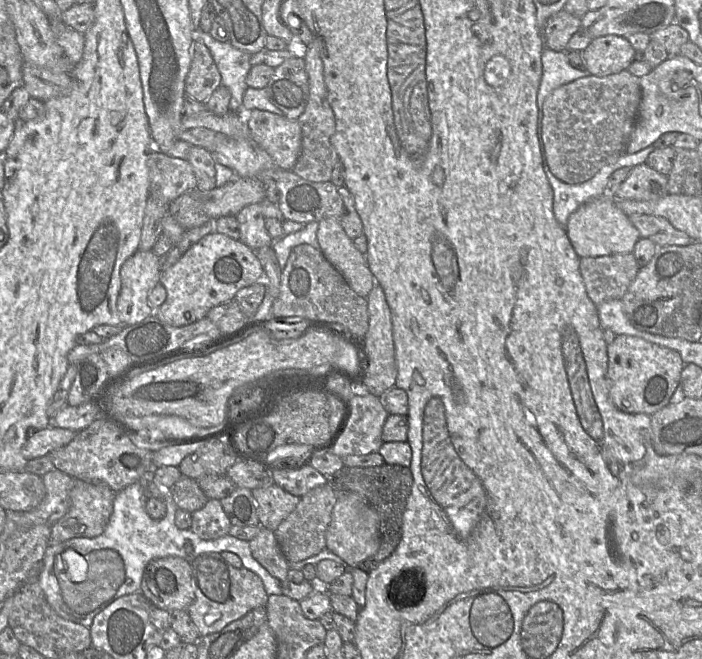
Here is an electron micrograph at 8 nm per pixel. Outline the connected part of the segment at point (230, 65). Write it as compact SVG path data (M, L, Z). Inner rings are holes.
M195 29L195 39L202 41L210 50L221 75L221 83L231 94L230 112L242 113L243 95L248 87L246 77L251 69L251 54L235 48L229 41L215 40L209 32Z

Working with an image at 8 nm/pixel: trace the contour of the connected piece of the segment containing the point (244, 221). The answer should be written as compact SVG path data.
M260 203L245 206L236 216L239 223L240 241L253 251L272 246L274 240L265 228L265 217Z

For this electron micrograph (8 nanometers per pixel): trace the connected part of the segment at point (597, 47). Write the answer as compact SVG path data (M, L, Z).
M606 35L592 39L582 51L585 70L604 77L627 70L637 52L625 36Z

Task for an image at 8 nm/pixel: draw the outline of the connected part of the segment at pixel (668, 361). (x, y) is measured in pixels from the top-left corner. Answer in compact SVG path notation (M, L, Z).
M616 335L614 341L607 346L607 355L608 388L610 388L611 401L617 409L629 414L643 413L651 416L670 404L670 399L680 384L681 373L685 366L677 351L637 336Z

